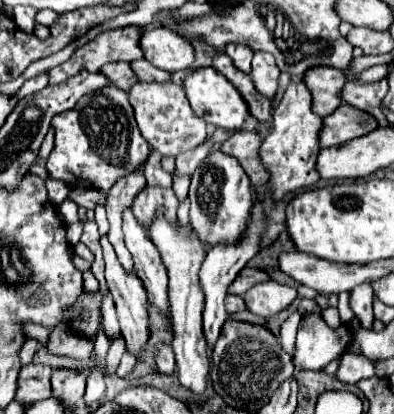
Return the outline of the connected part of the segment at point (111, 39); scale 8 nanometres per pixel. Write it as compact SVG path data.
M125 26L125 28L115 28L115 30L105 30L101 32L97 38L93 38L91 42L87 42L85 46L79 46L71 58L55 68L49 70L49 84L51 86L57 86L57 84L63 84L67 82L69 78L77 76L81 70L87 70L87 72L101 72L101 68L109 62L133 62L133 60L141 60L143 58L143 50L139 46L139 40L141 40L141 28L139 26Z

